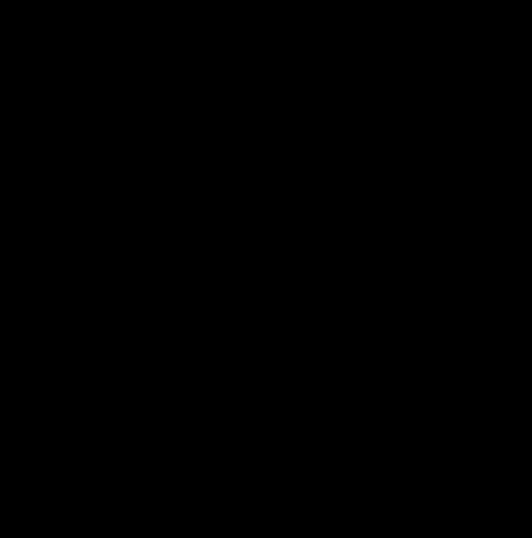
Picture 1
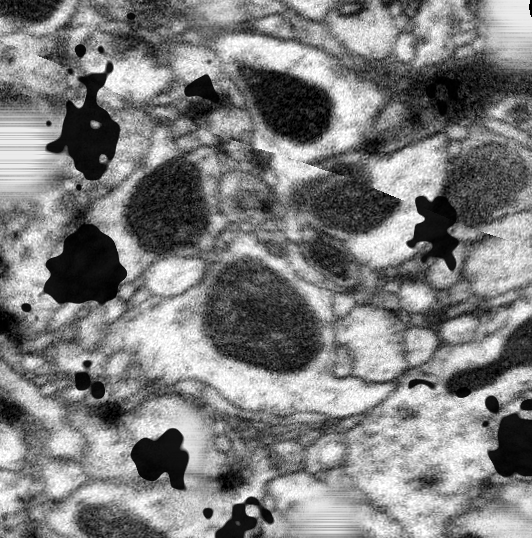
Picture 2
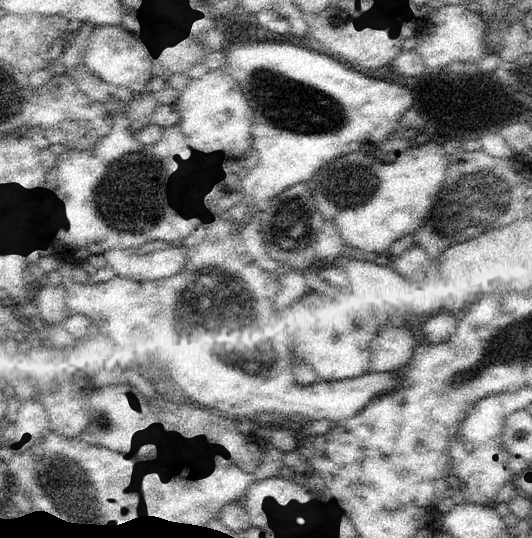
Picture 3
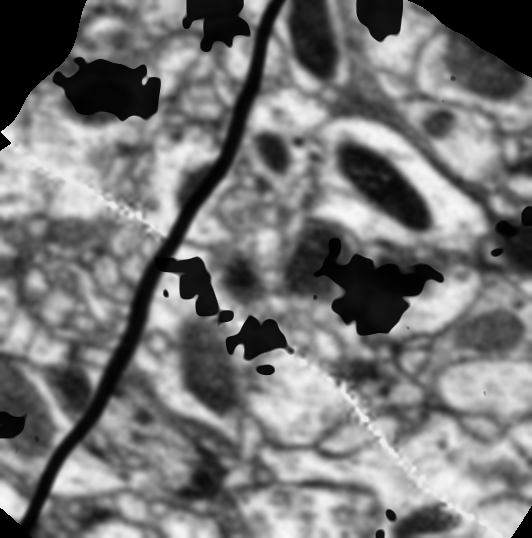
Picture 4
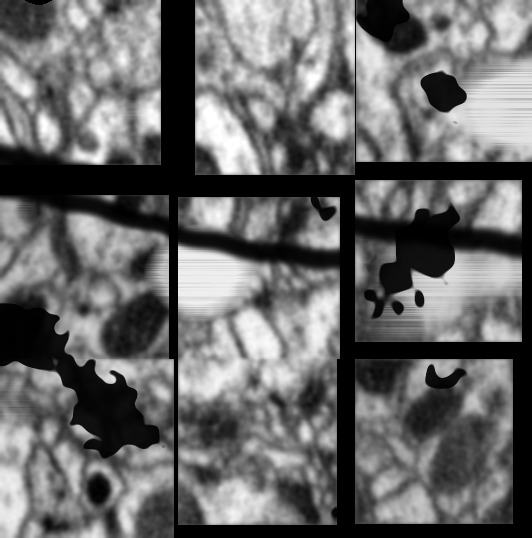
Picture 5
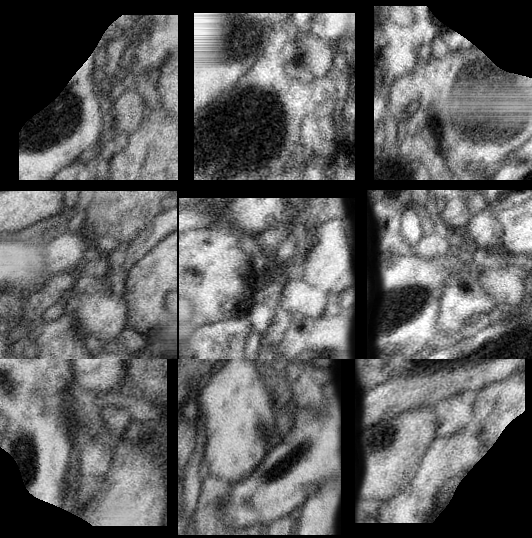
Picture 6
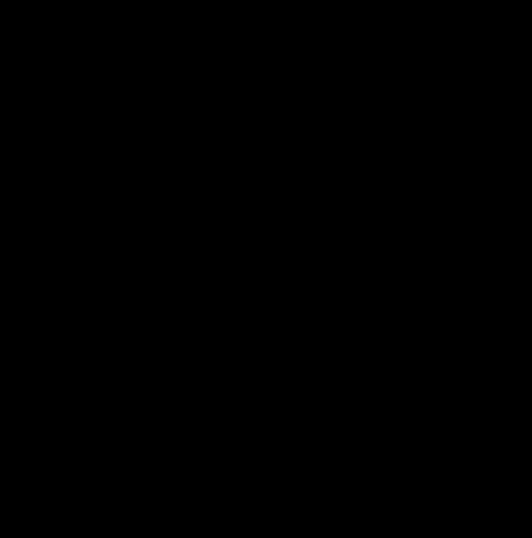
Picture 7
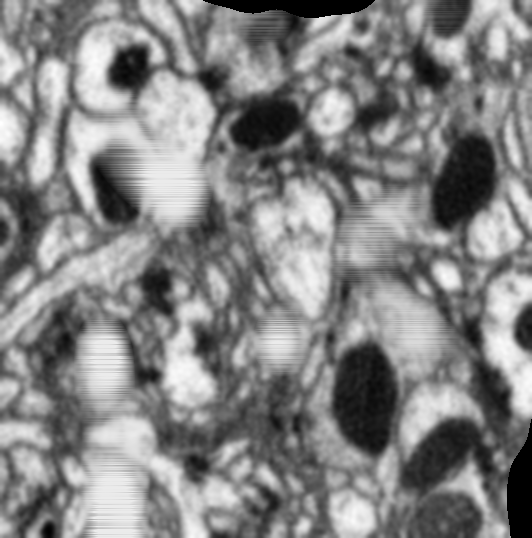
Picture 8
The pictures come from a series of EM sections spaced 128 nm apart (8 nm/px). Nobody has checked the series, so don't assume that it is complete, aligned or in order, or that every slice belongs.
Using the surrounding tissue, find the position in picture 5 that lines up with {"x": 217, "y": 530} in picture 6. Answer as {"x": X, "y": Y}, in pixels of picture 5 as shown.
{"x": 137, "y": 29}

